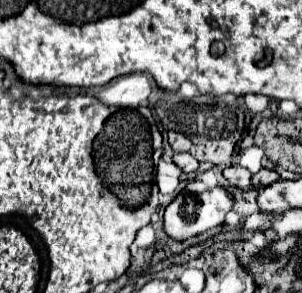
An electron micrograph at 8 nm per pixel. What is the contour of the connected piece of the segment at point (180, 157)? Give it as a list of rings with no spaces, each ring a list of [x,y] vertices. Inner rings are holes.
[[[175,154],[173,156],[173,162],[185,172],[185,174],[191,174],[197,170],[197,160],[191,156],[191,154]]]

